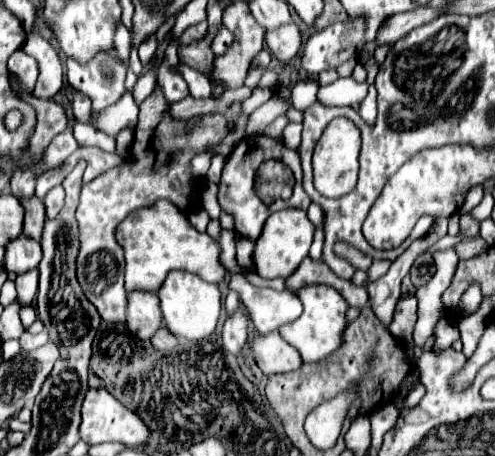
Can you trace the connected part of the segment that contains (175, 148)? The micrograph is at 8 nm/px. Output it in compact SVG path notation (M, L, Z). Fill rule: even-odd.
M156 85L152 95L140 103L138 125L128 159L82 187L82 203L76 211L80 225L80 253L76 259L78 281L104 321L120 323L126 319L128 293L124 289L124 251L116 241L116 227L136 209L150 207L158 199L168 199L186 215L198 197L198 183L192 175L190 161L208 147L224 141L228 133L228 119L224 115L202 115L200 121L188 129L186 121L178 121L170 115L170 103L166 101L162 87Z

